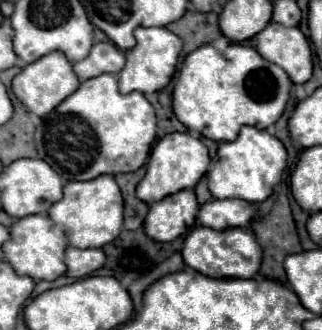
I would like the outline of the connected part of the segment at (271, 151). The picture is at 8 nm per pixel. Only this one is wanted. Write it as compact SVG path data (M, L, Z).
M242 126L236 140L220 142L218 156L208 170L208 188L214 198L244 198L246 202L264 202L272 194L274 186L280 182L284 168L286 168L286 148L282 146L282 142L276 136L270 136L266 130Z

